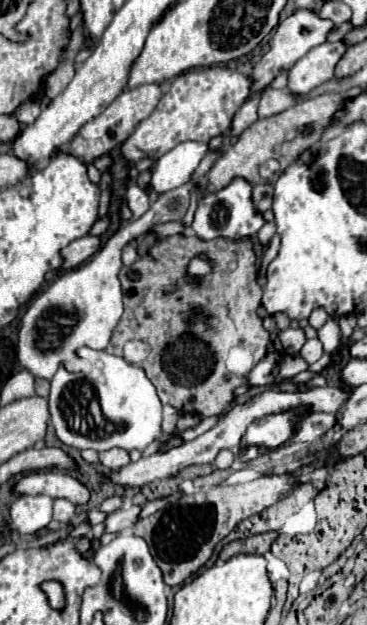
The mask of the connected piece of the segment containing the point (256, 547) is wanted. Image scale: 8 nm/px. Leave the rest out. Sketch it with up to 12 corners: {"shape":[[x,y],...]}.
{"shape":[[261,533],[223,547],[223,561],[239,553],[265,555],[277,533]]}

